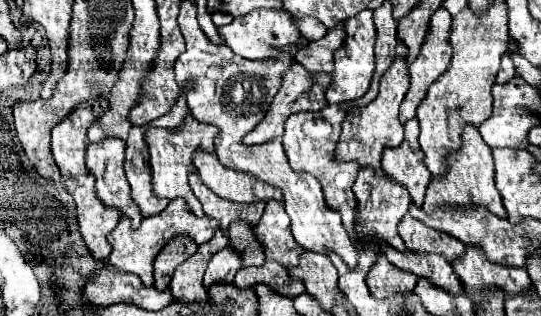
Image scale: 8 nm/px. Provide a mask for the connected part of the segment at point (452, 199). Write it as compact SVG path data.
M465 125L461 133L461 151L449 159L449 175L441 175L441 179L431 179L429 181L429 191L425 193L425 211L435 211L437 207L443 205L463 205L463 203L473 203L473 205L487 205L491 213L505 217L505 207L501 203L501 195L495 187L493 181L493 157L489 145L481 139L477 127Z

